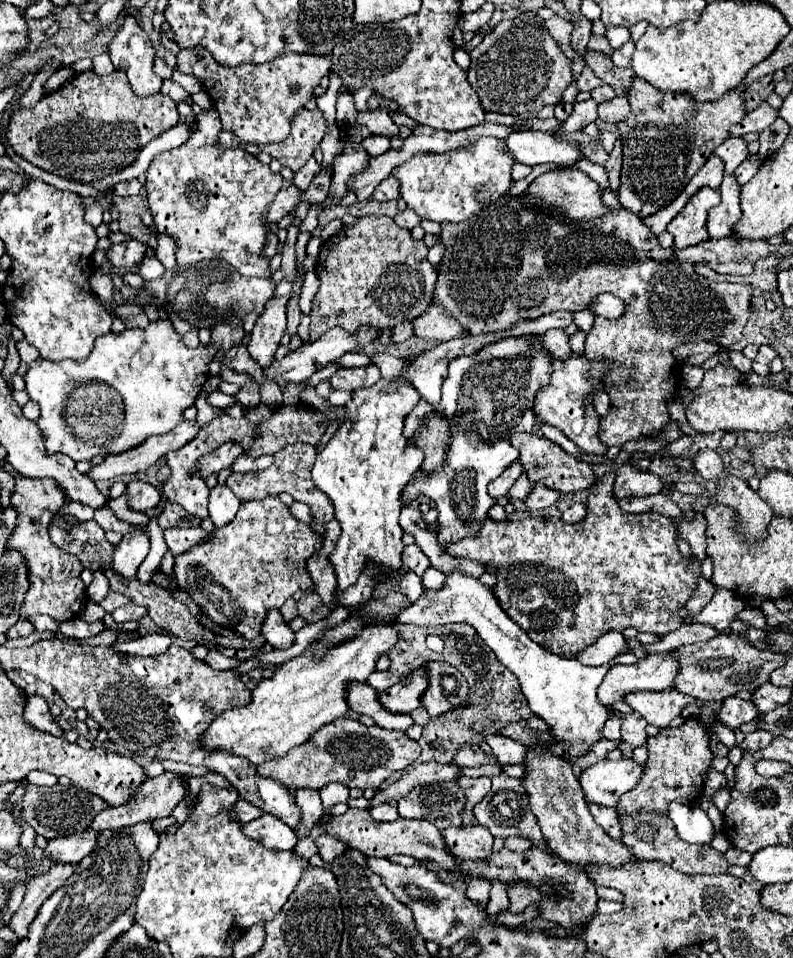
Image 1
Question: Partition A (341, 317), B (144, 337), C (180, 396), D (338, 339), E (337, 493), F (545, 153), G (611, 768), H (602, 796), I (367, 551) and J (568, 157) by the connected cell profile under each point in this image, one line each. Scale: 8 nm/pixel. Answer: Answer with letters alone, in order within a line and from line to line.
A
B C
D
E I
F J
G H

